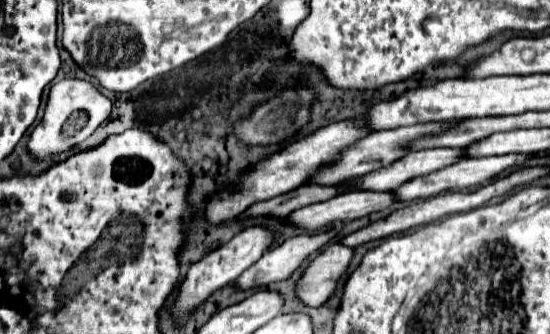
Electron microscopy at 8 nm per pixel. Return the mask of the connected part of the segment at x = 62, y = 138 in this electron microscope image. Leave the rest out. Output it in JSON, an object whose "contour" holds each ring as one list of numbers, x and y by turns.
{"contour":[[66,78,58,84,54,84,52,90,50,90,50,98,48,98,48,104,46,104,44,118,34,128,34,132,30,134,28,152,38,160,52,158,52,156,68,152,76,144,84,142,110,116,110,108,112,108,112,102,106,96,102,96,86,80]]}

